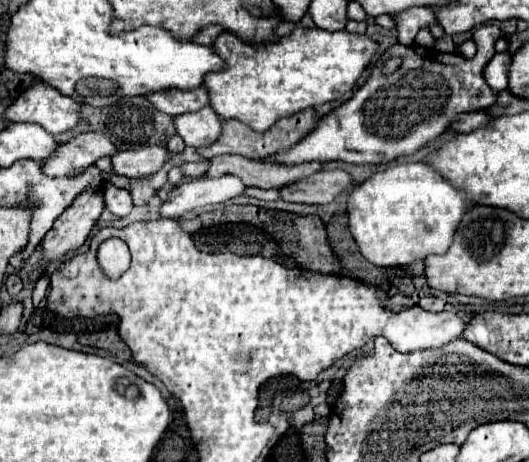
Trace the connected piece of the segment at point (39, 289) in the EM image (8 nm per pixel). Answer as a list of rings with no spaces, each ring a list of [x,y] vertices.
[[[44,273],[44,275],[42,275],[42,277],[36,281],[34,291],[32,291],[32,301],[34,301],[34,307],[38,307],[38,303],[44,299],[48,285],[50,285],[50,277]]]

